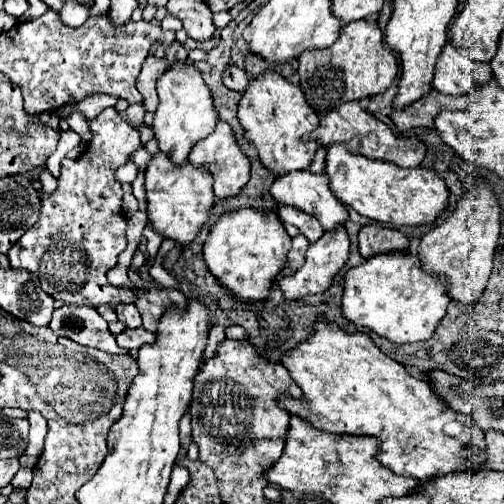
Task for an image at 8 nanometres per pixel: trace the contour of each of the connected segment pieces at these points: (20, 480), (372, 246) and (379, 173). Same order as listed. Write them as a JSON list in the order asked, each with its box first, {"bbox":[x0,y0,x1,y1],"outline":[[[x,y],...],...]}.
[{"bbox":[12,470,32,488],"outline":[[[20,470],[16,472],[16,476],[12,478],[12,486],[14,488],[28,488],[32,484],[32,470]]]},{"bbox":[360,224,410,258],"outline":[[[366,224],[360,234],[360,254],[364,258],[382,254],[382,252],[392,252],[392,250],[408,250],[410,240],[406,234],[394,228],[378,226],[378,224]]]},{"bbox":[326,138,448,226],"outline":[[[352,138],[348,142],[338,142],[334,146],[326,146],[326,174],[330,176],[330,190],[340,196],[340,202],[354,208],[358,214],[372,218],[386,226],[418,226],[434,222],[436,216],[446,208],[448,204],[448,188],[444,180],[430,168],[418,166],[418,168],[402,168],[394,162],[384,160],[370,160],[364,154],[358,152],[358,138]]]}]

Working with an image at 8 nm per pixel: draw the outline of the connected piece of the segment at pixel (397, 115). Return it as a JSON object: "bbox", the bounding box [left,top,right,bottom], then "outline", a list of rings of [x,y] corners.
{"bbox":[392,88,468,132],"outline":[[[432,88],[424,98],[412,102],[404,110],[392,110],[392,120],[400,132],[408,132],[416,126],[430,128],[434,116],[442,110],[462,110],[468,106],[468,96],[446,96]]]}

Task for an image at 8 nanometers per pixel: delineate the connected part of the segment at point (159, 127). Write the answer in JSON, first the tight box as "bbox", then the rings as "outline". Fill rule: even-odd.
{"bbox":[154,60,218,164],"outline":[[[184,60],[178,64],[172,64],[164,76],[158,78],[158,96],[160,104],[154,112],[154,134],[158,138],[158,148],[176,164],[182,164],[188,158],[188,152],[192,144],[200,138],[206,138],[216,124],[218,112],[214,108],[212,90],[204,82],[202,72],[196,68],[194,60]]]}

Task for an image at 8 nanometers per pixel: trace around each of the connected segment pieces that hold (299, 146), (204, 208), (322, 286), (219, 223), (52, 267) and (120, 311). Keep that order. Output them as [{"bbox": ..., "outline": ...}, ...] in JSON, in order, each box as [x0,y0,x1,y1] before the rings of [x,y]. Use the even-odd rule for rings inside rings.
[{"bbox":[238,70,318,174],"outline":[[[274,70],[262,72],[248,84],[248,90],[238,104],[238,120],[246,130],[246,138],[258,148],[260,162],[274,174],[308,168],[318,150],[316,140],[304,140],[304,136],[318,126],[316,110],[304,98],[300,84],[292,84]]]},{"bbox":[146,150,216,246],"outline":[[[160,150],[150,156],[146,166],[146,198],[148,198],[148,214],[152,226],[160,236],[172,238],[178,244],[186,246],[192,242],[200,230],[200,226],[208,220],[208,212],[216,202],[212,190],[212,174],[204,170],[204,166],[192,166],[192,162],[184,162],[184,166],[172,166],[168,156],[160,154]]]},{"bbox":[278,226,350,300],"outline":[[[336,226],[336,230],[324,232],[320,240],[316,240],[308,246],[306,262],[302,264],[302,268],[298,268],[292,276],[278,280],[278,284],[284,292],[284,298],[296,300],[296,298],[304,298],[308,294],[324,292],[330,286],[334,274],[338,274],[338,270],[348,262],[348,252],[350,252],[350,240],[348,240],[348,232],[344,226]]]},{"bbox":[204,208,292,302],"outline":[[[240,208],[222,214],[212,224],[208,240],[204,242],[204,262],[220,284],[230,288],[236,298],[244,302],[262,302],[268,298],[270,284],[286,262],[290,242],[292,238],[286,234],[276,212]]]},{"bbox":[8,106,134,308],"outline":[[[114,106],[104,108],[88,124],[92,130],[92,140],[88,142],[86,152],[76,160],[68,160],[68,158],[62,160],[58,188],[52,194],[46,194],[44,190],[40,192],[40,198],[42,198],[40,218],[38,218],[36,226],[30,226],[26,230],[24,238],[20,238],[20,242],[16,242],[12,246],[8,256],[10,256],[12,268],[26,268],[32,274],[36,274],[38,280],[42,280],[46,284],[74,284],[74,286],[46,286],[44,290],[48,294],[52,294],[56,300],[62,300],[68,304],[88,304],[88,306],[96,306],[96,304],[104,302],[114,308],[120,302],[134,302],[130,284],[112,286],[106,280],[106,272],[118,264],[118,254],[124,252],[124,248],[126,248],[126,216],[122,210],[124,192],[122,192],[122,184],[116,180],[114,172],[116,172],[116,168],[120,168],[122,164],[126,164],[130,160],[134,128],[116,112]],[[104,130],[114,130],[114,132],[106,138]]]},{"bbox":[116,306,142,326],"outline":[[[116,306],[116,314],[126,326],[142,326],[140,312],[136,310],[136,306]]]}]

